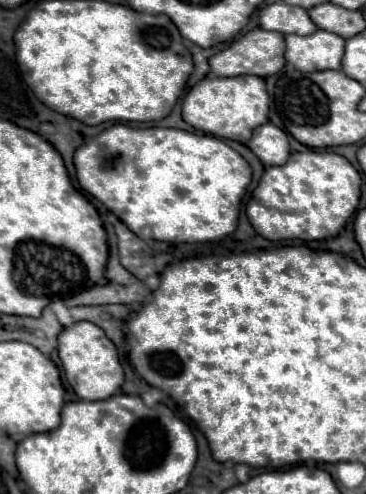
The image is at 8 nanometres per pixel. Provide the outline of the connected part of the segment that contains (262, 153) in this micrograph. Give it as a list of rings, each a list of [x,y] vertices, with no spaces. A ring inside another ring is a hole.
[[[271,122],[257,126],[247,146],[265,166],[281,166],[283,162],[287,162],[291,152],[287,134]]]

